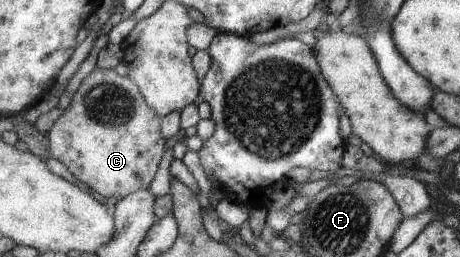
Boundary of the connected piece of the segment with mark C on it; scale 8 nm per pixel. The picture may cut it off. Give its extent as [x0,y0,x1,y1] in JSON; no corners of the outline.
[47,68,167,201]

